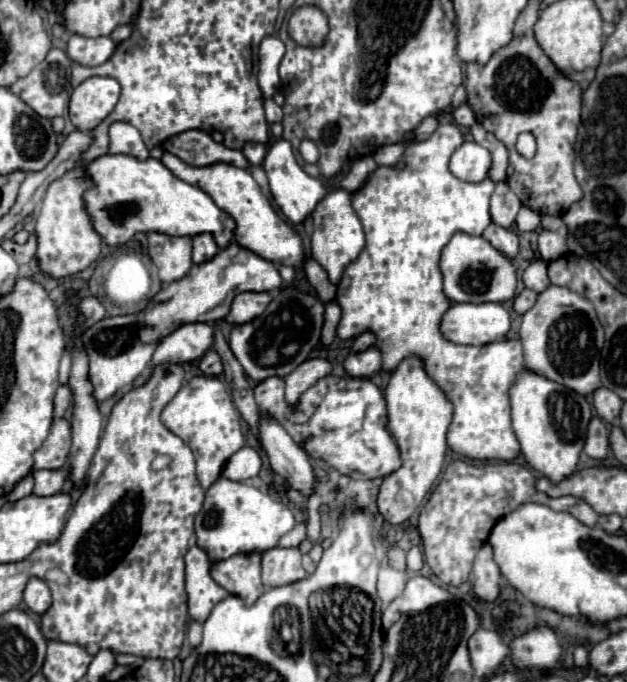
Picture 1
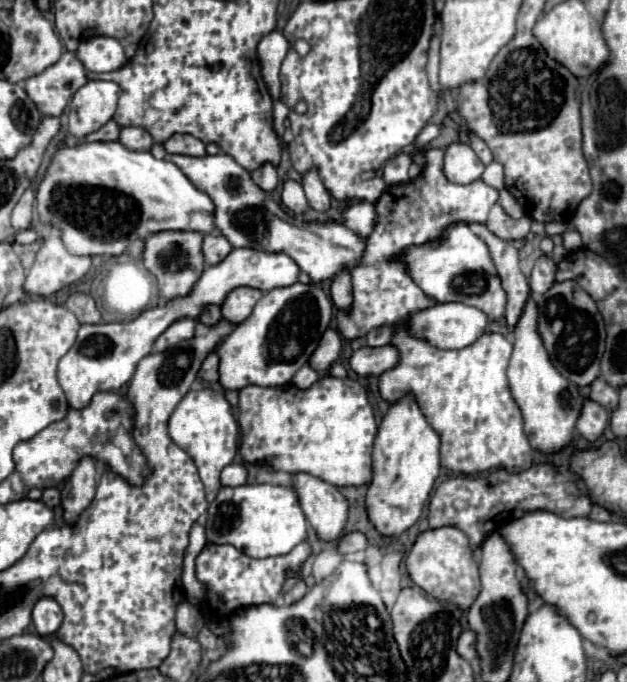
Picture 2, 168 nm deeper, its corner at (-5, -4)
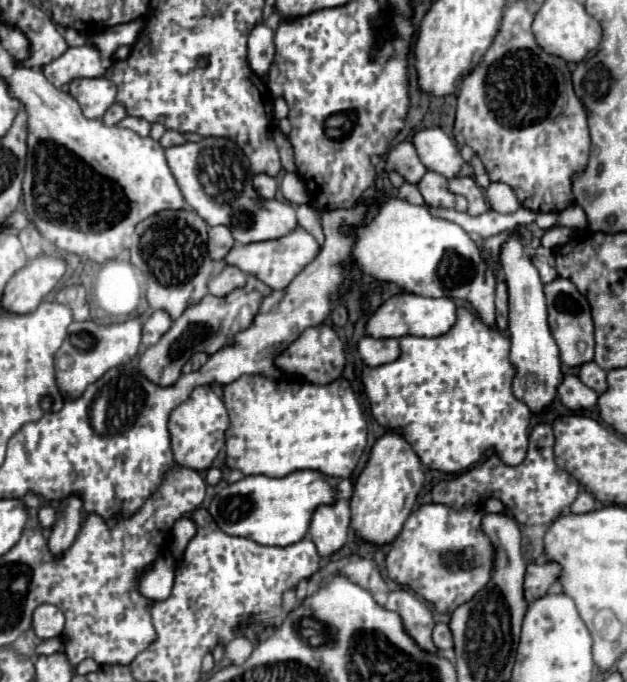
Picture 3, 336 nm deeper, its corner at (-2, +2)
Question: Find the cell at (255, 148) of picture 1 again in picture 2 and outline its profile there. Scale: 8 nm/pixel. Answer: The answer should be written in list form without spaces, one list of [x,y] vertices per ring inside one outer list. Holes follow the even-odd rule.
[[[263,164],[261,168],[253,170],[251,176],[253,176],[253,182],[255,182],[261,190],[267,190],[267,192],[273,192],[273,190],[277,188],[277,184],[279,184],[277,172],[275,172],[275,168],[273,168],[271,164]]]

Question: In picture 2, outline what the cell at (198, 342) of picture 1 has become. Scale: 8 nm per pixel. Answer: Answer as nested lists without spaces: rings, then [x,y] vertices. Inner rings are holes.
[[[179,318],[175,320],[153,344],[155,352],[165,352],[169,348],[173,348],[177,342],[187,340],[189,336],[193,336],[193,328],[195,328],[195,320],[193,318]]]

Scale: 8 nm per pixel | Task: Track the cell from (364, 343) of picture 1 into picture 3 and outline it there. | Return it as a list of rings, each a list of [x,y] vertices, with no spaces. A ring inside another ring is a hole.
[[[398,294],[388,298],[368,320],[366,332],[374,338],[402,338],[402,336],[442,336],[454,322],[458,322],[458,306],[452,298],[426,298],[416,294]]]

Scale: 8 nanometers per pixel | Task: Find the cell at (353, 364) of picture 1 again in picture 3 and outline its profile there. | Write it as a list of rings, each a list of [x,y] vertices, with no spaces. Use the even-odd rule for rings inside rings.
[[[364,336],[358,342],[358,354],[368,366],[382,366],[388,362],[394,362],[400,356],[400,344],[396,338],[370,338]]]

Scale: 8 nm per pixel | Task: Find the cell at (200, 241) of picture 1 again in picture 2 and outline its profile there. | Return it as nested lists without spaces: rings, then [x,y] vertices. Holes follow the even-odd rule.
[[[207,234],[203,240],[203,252],[205,252],[205,262],[207,264],[219,264],[229,252],[231,244],[223,234]]]

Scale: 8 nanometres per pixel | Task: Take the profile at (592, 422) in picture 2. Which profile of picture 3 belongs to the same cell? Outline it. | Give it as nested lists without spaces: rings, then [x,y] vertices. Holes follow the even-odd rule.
[[[572,374],[564,376],[564,382],[558,388],[558,398],[572,412],[594,410],[598,404],[598,394],[592,388],[584,386],[580,382],[580,378],[572,376]]]

